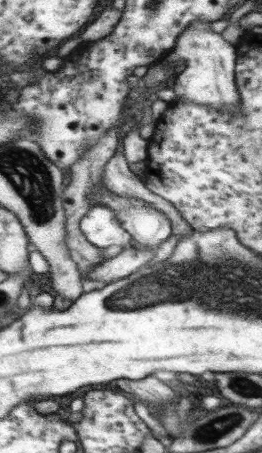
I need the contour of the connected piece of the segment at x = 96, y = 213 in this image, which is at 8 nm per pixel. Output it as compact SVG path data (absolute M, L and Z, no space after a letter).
M96 204L82 219L81 229L86 238L100 248L119 245L131 247L132 235L124 228L117 212L107 206Z

